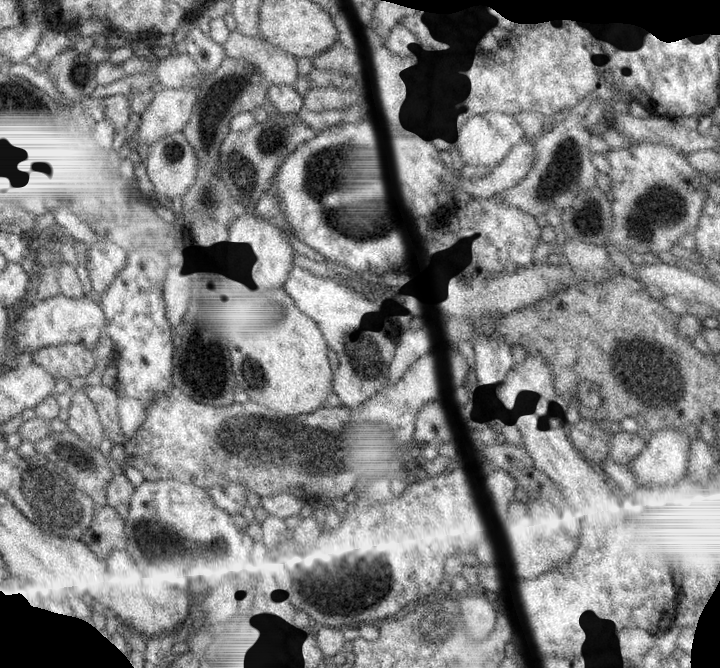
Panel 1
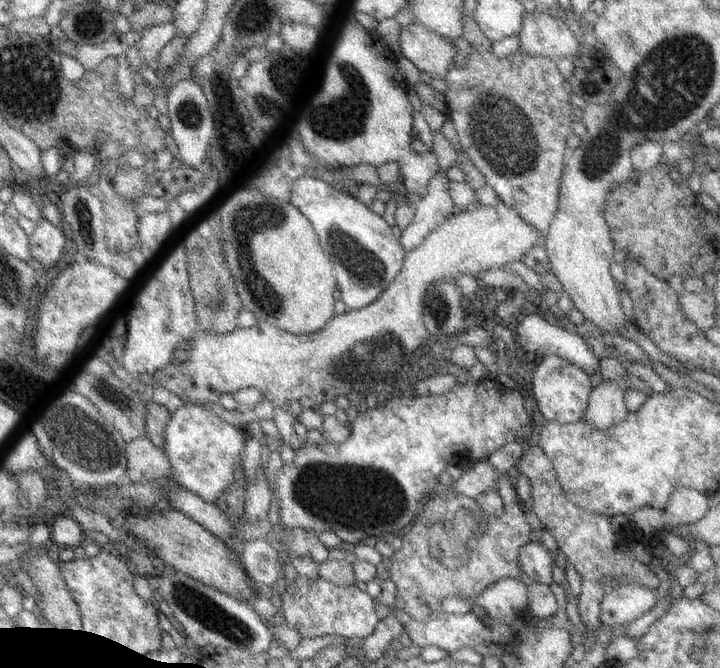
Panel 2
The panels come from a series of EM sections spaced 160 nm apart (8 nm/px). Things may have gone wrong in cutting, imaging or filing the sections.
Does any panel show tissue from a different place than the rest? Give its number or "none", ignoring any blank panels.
none

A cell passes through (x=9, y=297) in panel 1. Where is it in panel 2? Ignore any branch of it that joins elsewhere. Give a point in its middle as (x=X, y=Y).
(x=47, y=244)

